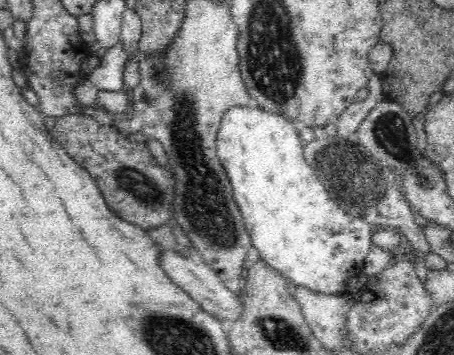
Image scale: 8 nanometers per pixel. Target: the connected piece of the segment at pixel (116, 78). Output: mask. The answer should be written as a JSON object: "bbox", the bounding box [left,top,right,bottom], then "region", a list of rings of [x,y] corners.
{"bbox":[89,40,130,91],"region":[[[119,40],[101,58],[100,65],[89,75],[89,81],[100,91],[121,91],[125,87],[124,73],[130,55]]]}

